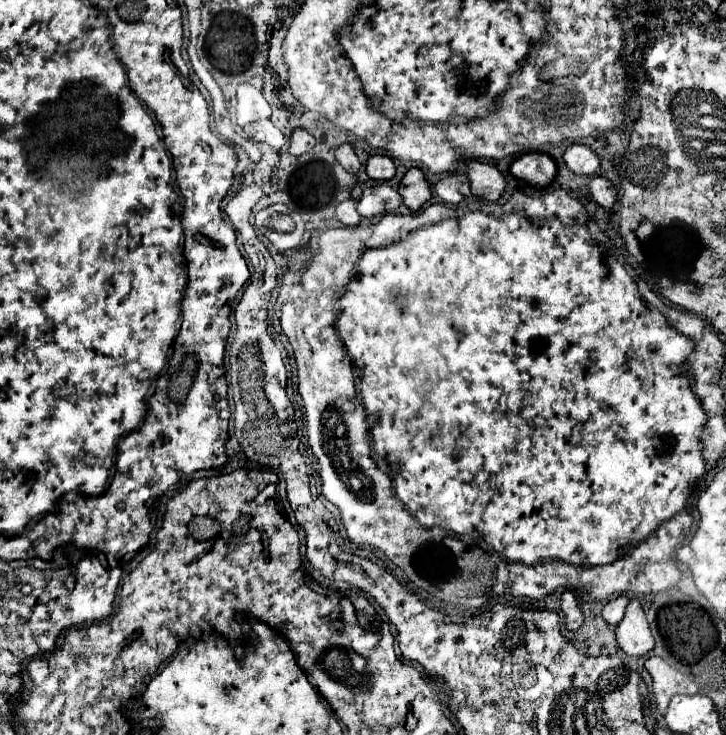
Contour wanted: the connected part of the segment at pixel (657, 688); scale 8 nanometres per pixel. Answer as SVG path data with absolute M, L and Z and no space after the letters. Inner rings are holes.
M651 655L645 661L645 669L653 677L653 691L657 697L659 713L667 711L667 705L673 695L695 695L699 691L699 687L693 679L689 679L685 673L677 671L669 663L665 663L665 659L661 659L661 657Z

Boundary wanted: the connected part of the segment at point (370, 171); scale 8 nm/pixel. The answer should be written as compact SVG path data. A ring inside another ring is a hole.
M373 155L367 161L367 175L377 181L389 181L395 177L395 165L387 155Z

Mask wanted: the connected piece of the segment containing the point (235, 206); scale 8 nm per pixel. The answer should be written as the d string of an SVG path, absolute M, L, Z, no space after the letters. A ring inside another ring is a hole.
M249 185L245 189L241 189L225 207L225 213L231 221L231 225L237 229L237 233L241 233L243 237L243 243L251 243L251 245L259 245L259 239L255 235L255 229L253 225L249 223L249 215L251 215L251 209L253 205L263 197L263 191L261 187L257 185Z

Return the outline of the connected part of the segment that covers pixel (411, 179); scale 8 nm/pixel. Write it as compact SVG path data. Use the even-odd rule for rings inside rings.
M413 167L405 173L405 177L399 185L399 193L411 211L419 211L421 205L431 199L431 187L429 187L423 171L417 167Z

